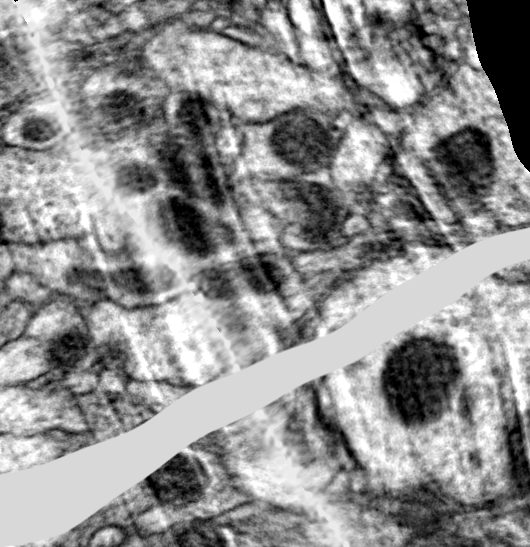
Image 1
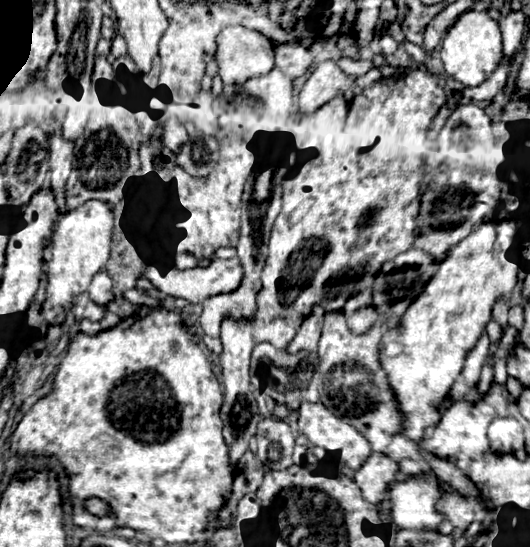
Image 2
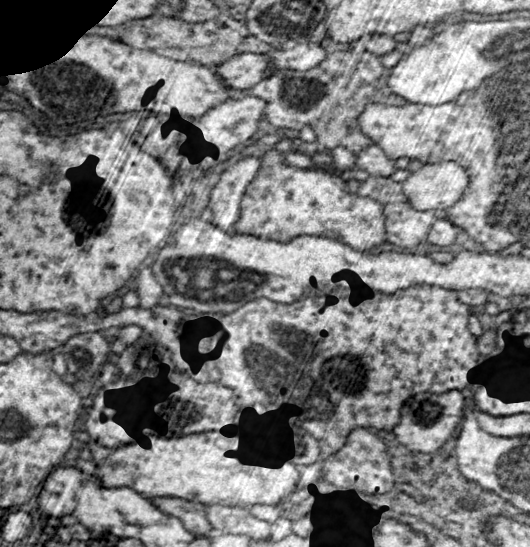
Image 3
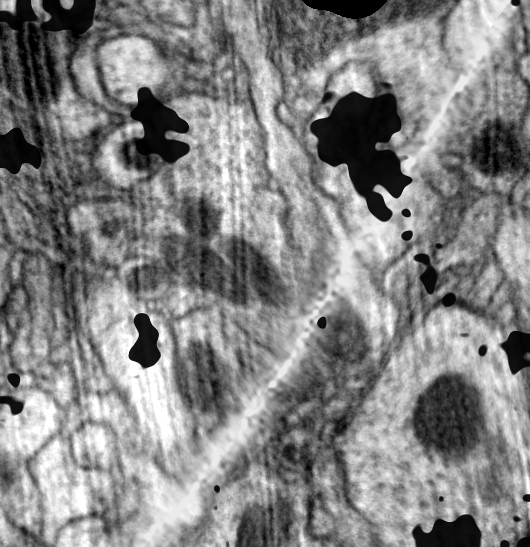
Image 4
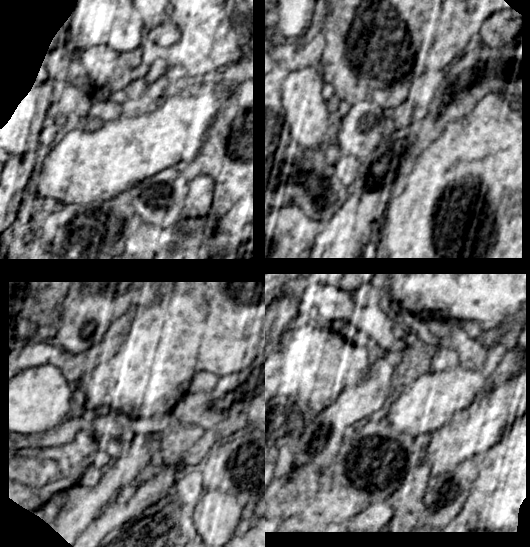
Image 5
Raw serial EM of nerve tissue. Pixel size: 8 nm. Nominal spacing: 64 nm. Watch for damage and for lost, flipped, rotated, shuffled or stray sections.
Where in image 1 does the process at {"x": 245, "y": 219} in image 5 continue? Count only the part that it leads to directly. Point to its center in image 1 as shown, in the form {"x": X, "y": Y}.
{"x": 270, "y": 194}

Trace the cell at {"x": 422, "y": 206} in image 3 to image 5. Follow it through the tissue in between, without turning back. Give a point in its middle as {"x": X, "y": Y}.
{"x": 216, "y": 517}

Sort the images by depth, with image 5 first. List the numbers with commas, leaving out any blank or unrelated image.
5, 2, 1, 4, 3

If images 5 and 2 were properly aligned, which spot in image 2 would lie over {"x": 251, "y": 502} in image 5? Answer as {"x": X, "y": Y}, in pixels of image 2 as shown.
{"x": 217, "y": 84}

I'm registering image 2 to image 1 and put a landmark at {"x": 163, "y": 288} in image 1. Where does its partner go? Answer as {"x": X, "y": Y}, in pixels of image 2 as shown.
{"x": 250, "y": 222}

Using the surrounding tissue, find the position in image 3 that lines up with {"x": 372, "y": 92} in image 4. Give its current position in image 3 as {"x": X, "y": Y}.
{"x": 432, "y": 165}

